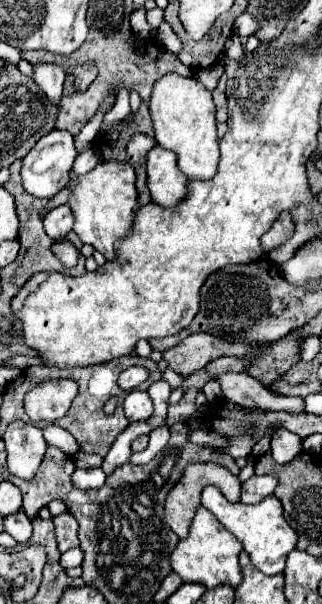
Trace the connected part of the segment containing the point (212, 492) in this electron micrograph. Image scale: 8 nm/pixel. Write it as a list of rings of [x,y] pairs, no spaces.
[[[206,486],[200,500],[202,506],[208,508],[218,518],[218,522],[242,542],[244,552],[260,572],[274,576],[284,570],[286,556],[296,548],[296,532],[286,524],[282,516],[282,504],[276,496],[266,496],[262,502],[248,506],[242,502],[228,502],[216,486]]]

